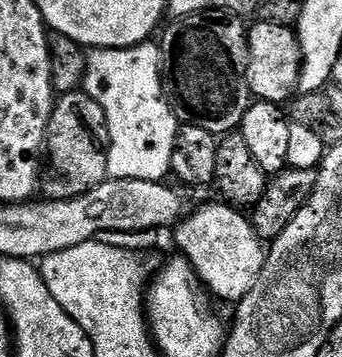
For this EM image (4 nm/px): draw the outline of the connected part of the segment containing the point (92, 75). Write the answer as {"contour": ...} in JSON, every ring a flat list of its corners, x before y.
{"contour":[[155,42,136,47,97,47,87,52,83,90,104,111,108,127,108,174,114,179,167,180,172,170,176,135,182,126,164,94,160,49]]}

